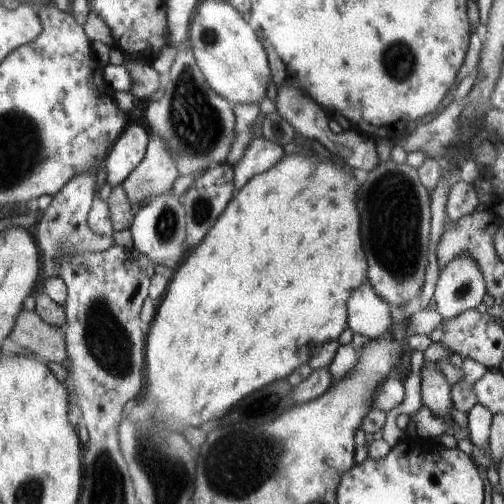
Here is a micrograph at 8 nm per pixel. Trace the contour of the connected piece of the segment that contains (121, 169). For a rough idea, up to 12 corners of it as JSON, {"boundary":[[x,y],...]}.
{"boundary":[[132,121],[102,167],[116,188],[142,162],[150,134]]}

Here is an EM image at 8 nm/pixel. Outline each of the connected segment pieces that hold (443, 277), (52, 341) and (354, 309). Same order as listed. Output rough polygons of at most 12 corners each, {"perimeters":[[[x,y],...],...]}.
{"perimeters":[[[474,259],[441,270],[433,298],[445,321],[476,309],[486,292]],[[22,309],[9,336],[48,366],[68,360],[64,328]],[[366,281],[347,302],[354,335],[391,330],[390,305]]]}

